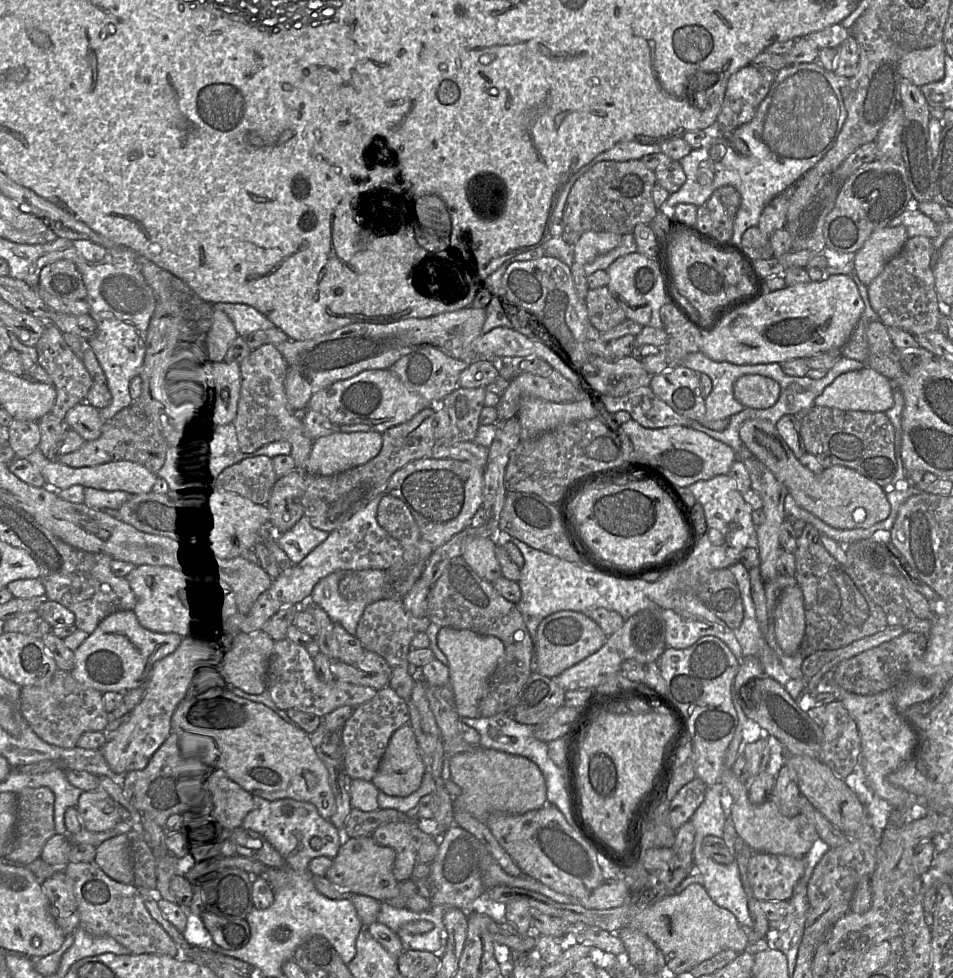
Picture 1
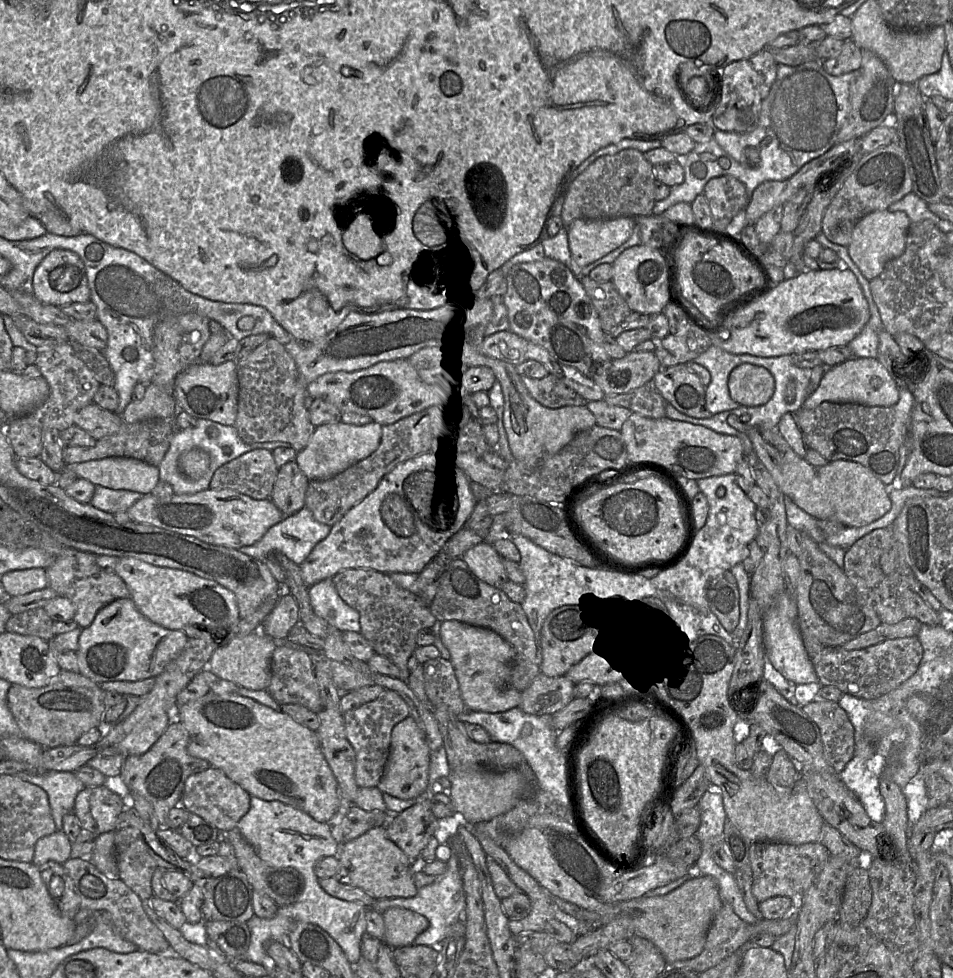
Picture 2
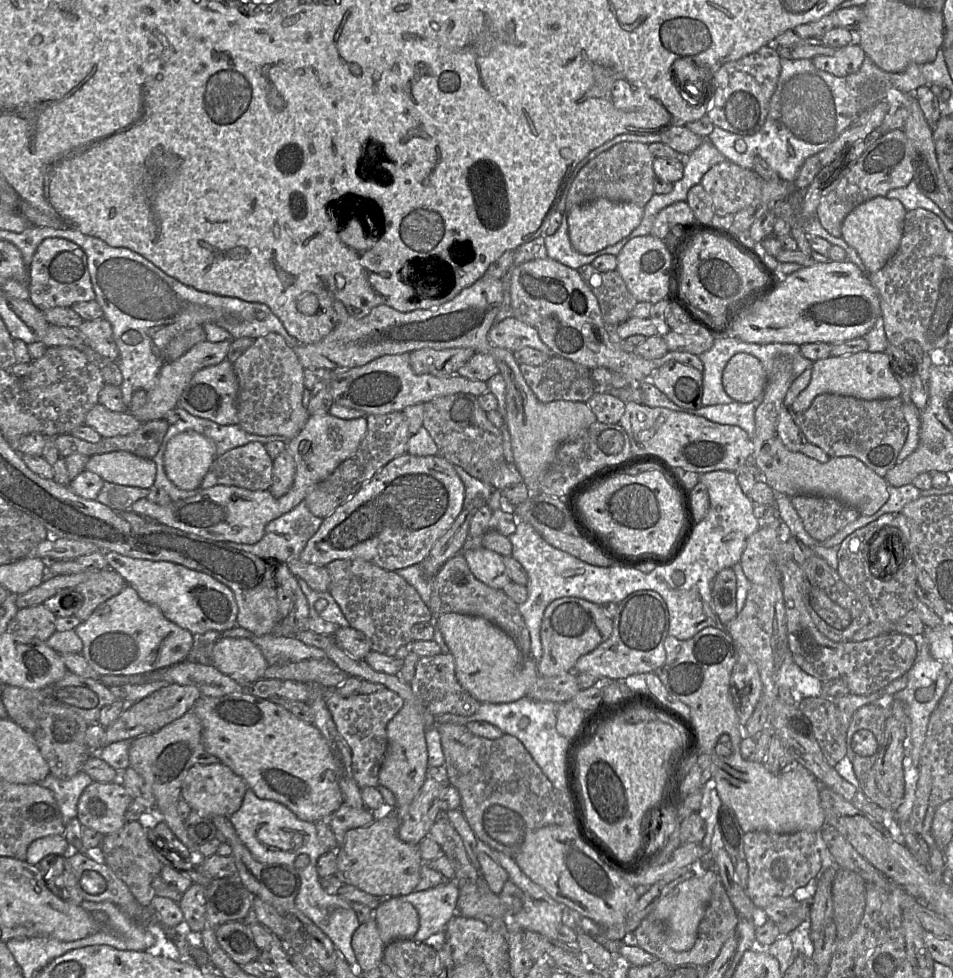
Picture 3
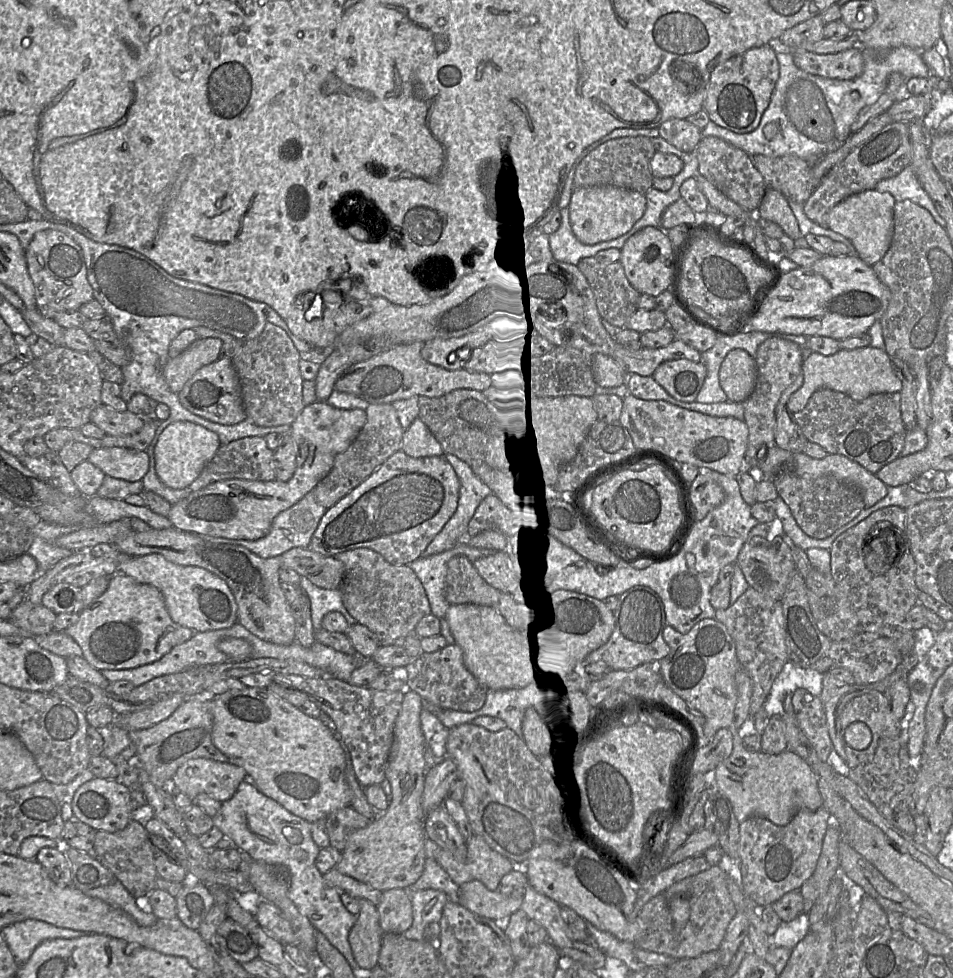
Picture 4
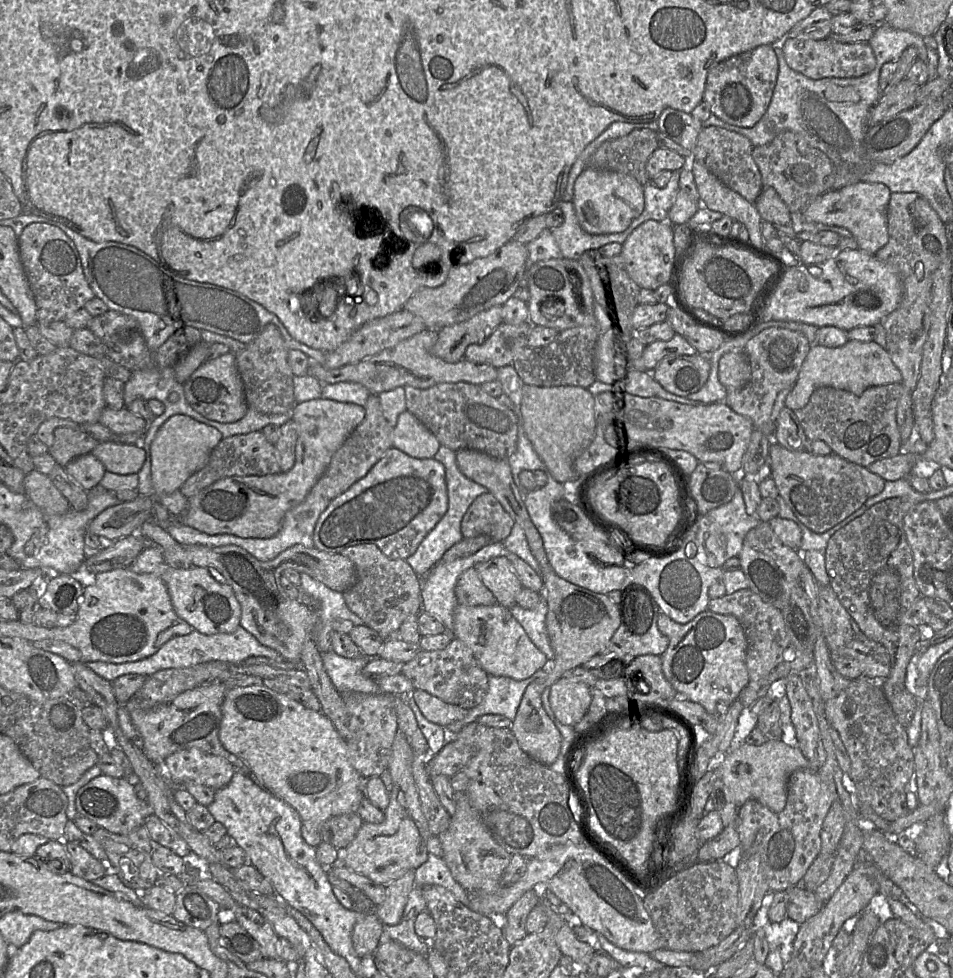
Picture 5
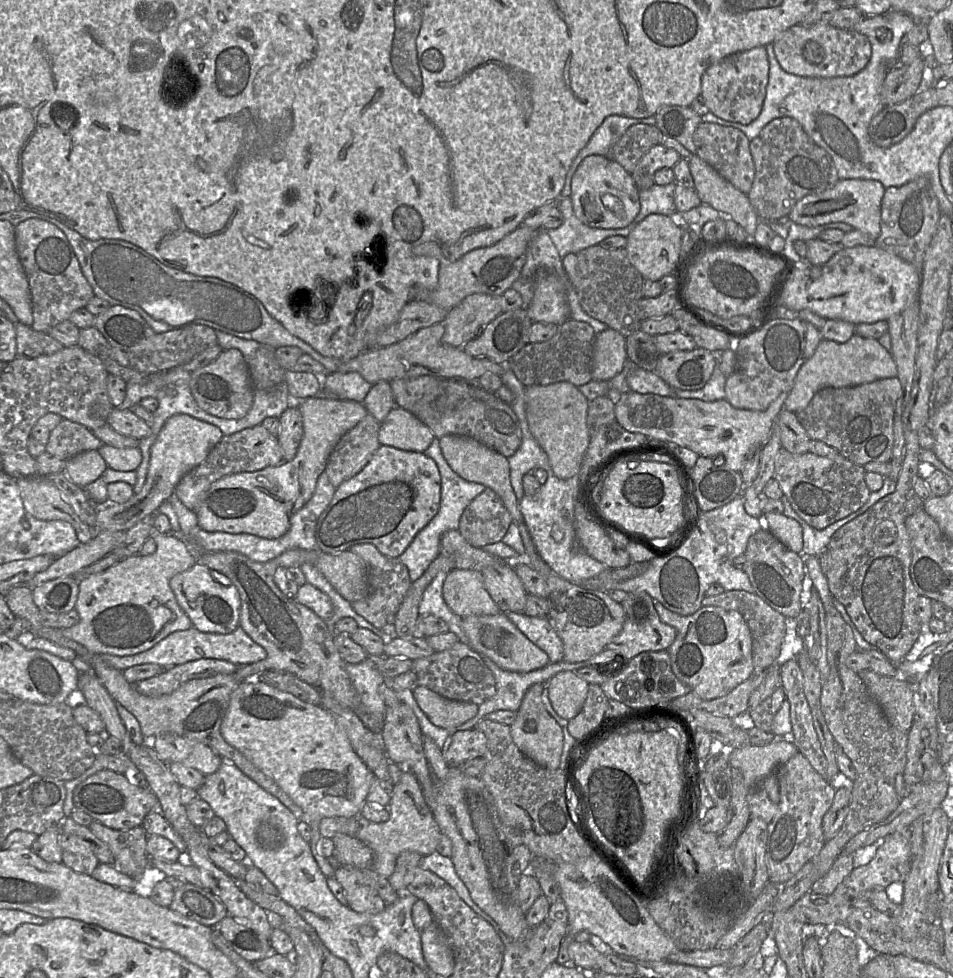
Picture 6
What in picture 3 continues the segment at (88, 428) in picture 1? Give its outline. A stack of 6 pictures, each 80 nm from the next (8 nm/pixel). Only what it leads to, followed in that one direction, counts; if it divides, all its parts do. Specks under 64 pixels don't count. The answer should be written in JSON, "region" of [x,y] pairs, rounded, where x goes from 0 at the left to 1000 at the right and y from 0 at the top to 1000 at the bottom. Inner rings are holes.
{"region":[[[101,413],[90,424],[89,435],[100,439],[108,448],[134,445],[143,441],[148,431],[134,419],[119,421]]]}

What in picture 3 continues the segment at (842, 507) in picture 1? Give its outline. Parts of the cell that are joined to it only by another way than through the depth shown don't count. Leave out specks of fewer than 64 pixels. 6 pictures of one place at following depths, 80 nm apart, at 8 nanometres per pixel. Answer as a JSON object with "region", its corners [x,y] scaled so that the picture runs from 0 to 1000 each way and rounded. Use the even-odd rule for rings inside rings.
{"region":[[[812,446],[803,452],[796,463],[789,463],[789,470],[802,492],[814,504],[829,509],[835,506],[872,508],[899,520],[906,528],[918,526],[933,510],[929,489],[921,487],[896,467],[873,467],[861,473],[842,462],[827,460],[821,451]]]}

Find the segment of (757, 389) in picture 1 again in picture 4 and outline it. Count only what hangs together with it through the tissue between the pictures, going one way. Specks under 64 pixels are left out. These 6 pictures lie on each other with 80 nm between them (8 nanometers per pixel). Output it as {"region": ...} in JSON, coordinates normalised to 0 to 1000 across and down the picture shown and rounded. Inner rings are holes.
{"region":[[[779,357],[765,359],[754,377],[754,392],[764,410],[780,412],[791,400],[793,388],[792,367]]]}

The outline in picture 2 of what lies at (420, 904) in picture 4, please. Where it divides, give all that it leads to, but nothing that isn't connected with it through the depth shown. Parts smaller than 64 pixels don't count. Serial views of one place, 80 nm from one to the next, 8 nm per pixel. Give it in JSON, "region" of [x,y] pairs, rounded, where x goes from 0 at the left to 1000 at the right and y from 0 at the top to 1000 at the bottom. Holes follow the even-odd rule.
{"region":[[[472,865],[472,877],[468,881],[468,884],[468,891],[464,895],[459,896],[453,904],[440,909],[434,917],[398,919],[393,920],[388,927],[400,936],[408,928],[421,927],[430,929],[445,937],[450,942],[450,948],[435,959],[433,965],[454,968],[460,974],[463,971],[463,963],[470,949],[485,940],[489,929],[489,915],[486,909],[483,881],[474,865]]]}

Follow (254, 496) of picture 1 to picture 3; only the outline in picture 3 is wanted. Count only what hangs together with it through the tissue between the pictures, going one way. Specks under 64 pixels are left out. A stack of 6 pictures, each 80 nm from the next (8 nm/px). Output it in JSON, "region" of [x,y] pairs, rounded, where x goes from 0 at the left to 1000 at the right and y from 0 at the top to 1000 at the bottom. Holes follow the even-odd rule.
{"region":[[[274,452],[244,458],[226,469],[209,500],[238,496],[265,502],[282,501],[286,471]]]}

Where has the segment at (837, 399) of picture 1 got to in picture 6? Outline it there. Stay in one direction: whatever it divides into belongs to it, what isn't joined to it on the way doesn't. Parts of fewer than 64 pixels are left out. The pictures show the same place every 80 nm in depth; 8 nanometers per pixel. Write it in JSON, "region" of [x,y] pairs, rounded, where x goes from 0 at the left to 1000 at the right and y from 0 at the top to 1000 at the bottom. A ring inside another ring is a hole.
{"region":[[[899,342],[886,351],[863,347],[853,363],[836,379],[822,417],[832,422],[843,419],[853,404],[866,396],[900,395],[922,388],[941,385],[941,383],[941,374],[935,361],[920,347],[907,346]]]}

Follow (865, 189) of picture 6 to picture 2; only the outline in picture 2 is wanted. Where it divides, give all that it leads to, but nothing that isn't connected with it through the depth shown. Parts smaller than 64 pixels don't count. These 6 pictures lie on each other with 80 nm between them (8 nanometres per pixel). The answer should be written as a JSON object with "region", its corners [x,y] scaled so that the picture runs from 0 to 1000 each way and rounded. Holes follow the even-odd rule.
{"region":[[[932,214],[915,217],[897,230],[889,255],[893,265],[911,287],[922,282],[934,266],[949,258],[955,229],[956,226],[950,217]]]}

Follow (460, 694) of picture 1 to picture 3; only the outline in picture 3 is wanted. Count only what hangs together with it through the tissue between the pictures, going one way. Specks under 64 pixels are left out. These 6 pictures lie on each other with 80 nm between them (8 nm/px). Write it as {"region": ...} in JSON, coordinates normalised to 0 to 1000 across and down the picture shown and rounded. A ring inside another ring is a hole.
{"region":[[[467,627],[460,630],[461,641],[477,674],[478,693],[505,719],[534,719],[555,708],[565,689],[565,678],[550,671],[539,654],[516,636],[498,630]]]}

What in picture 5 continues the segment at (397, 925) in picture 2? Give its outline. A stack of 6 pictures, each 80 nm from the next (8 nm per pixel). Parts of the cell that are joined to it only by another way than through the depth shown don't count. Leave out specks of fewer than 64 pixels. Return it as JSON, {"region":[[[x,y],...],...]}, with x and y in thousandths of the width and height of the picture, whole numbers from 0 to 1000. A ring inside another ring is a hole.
{"region":[[[429,890],[405,905],[404,919],[393,927],[393,934],[403,946],[416,946],[421,942],[429,913],[435,907],[434,899],[435,891]]]}

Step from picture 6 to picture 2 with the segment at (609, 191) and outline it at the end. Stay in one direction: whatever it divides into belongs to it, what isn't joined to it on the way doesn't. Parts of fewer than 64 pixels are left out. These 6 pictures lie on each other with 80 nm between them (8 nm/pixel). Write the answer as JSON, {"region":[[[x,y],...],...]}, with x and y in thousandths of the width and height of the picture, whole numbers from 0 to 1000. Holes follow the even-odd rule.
{"region":[[[666,222],[603,225],[595,233],[601,265],[598,276],[610,287],[611,275],[656,248],[663,240],[666,231]]]}

